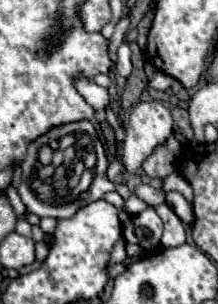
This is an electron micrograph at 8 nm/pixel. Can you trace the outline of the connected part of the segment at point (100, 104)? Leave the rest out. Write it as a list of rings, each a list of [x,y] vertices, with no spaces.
[[[77,78],[77,90],[83,94],[83,98],[93,106],[95,112],[105,110],[105,106],[109,104],[109,96],[107,90],[97,86],[95,82],[89,82],[85,78]]]

